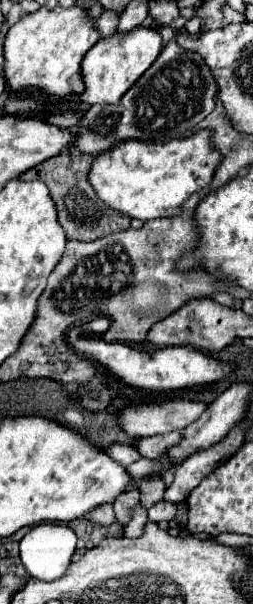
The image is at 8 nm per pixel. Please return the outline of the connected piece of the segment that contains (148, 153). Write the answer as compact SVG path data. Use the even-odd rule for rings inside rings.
M199 131L169 143L121 141L111 151L99 153L89 169L87 181L101 201L131 219L157 219L181 213L181 203L195 191L209 185L221 155L211 147L211 133Z

